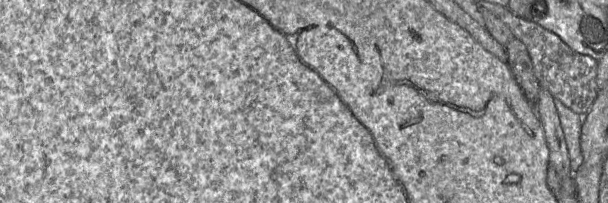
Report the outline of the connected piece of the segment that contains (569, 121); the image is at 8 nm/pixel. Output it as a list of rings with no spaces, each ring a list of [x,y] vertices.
[[[554,98],[553,100],[568,149],[570,169],[575,174],[583,163],[583,154],[580,147],[582,115],[575,113],[559,99]]]

